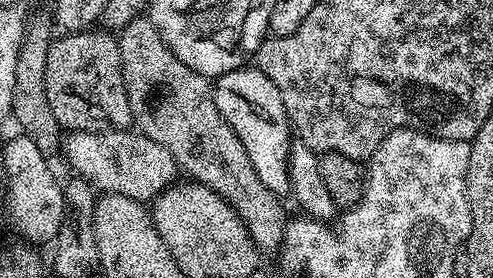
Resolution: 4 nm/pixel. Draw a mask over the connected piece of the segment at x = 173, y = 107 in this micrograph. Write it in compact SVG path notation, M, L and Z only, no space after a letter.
M140 16L125 24L117 34L119 47L121 48L121 72L125 76L125 92L129 96L129 108L131 109L131 121L137 127L140 134L157 140L163 148L169 148L184 171L187 170L192 179L205 184L213 192L217 192L223 199L241 216L253 244L258 248L260 255L278 255L283 245L283 233L289 221L289 213L283 207L284 199L274 194L261 182L245 147L238 139L237 133L217 112L215 103L215 91L212 79L203 74L193 72L189 64L177 60L177 56L161 40L161 32L152 24L150 17Z

